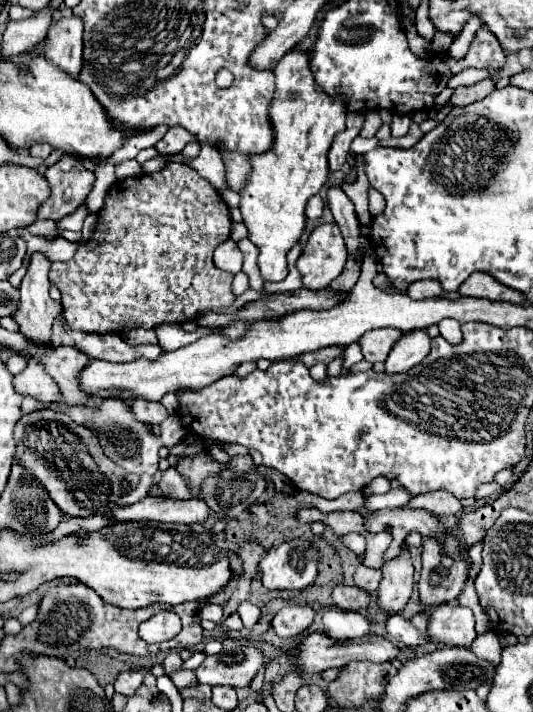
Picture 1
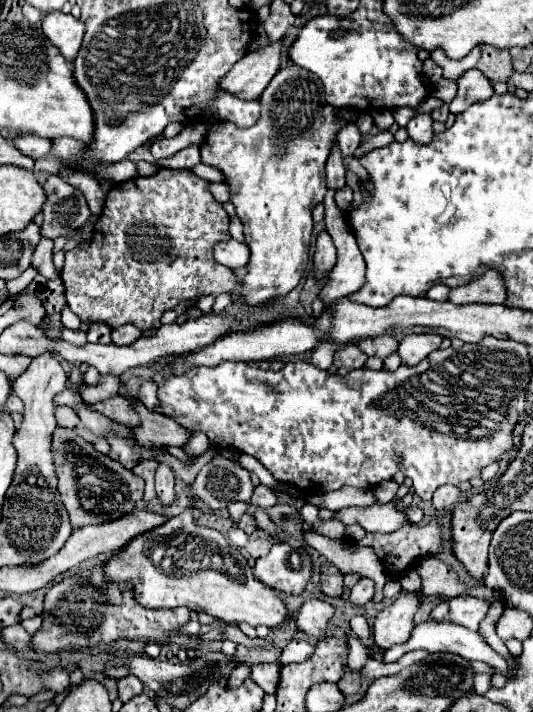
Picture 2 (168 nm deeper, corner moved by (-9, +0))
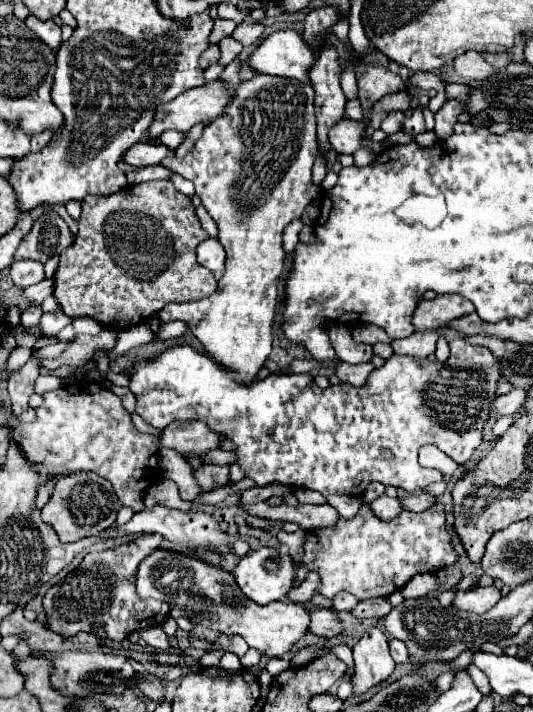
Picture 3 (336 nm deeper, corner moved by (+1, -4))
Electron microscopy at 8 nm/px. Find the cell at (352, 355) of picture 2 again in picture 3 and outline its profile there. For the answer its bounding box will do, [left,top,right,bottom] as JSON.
[336,362,374,386]

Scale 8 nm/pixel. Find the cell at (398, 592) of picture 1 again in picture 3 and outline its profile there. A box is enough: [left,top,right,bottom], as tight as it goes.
[354,628,394,694]

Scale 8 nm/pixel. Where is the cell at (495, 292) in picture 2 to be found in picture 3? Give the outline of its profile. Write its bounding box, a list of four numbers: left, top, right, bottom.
[412,294,474,330]

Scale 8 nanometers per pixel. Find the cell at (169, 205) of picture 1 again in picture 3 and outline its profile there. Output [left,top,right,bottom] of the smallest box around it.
[54,180,218,328]

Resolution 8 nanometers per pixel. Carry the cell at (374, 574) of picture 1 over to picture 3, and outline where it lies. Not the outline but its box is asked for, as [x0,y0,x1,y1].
[332,592,358,610]

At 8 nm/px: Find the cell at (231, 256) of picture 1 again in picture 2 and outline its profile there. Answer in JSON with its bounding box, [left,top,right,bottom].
[214,238,248,270]

